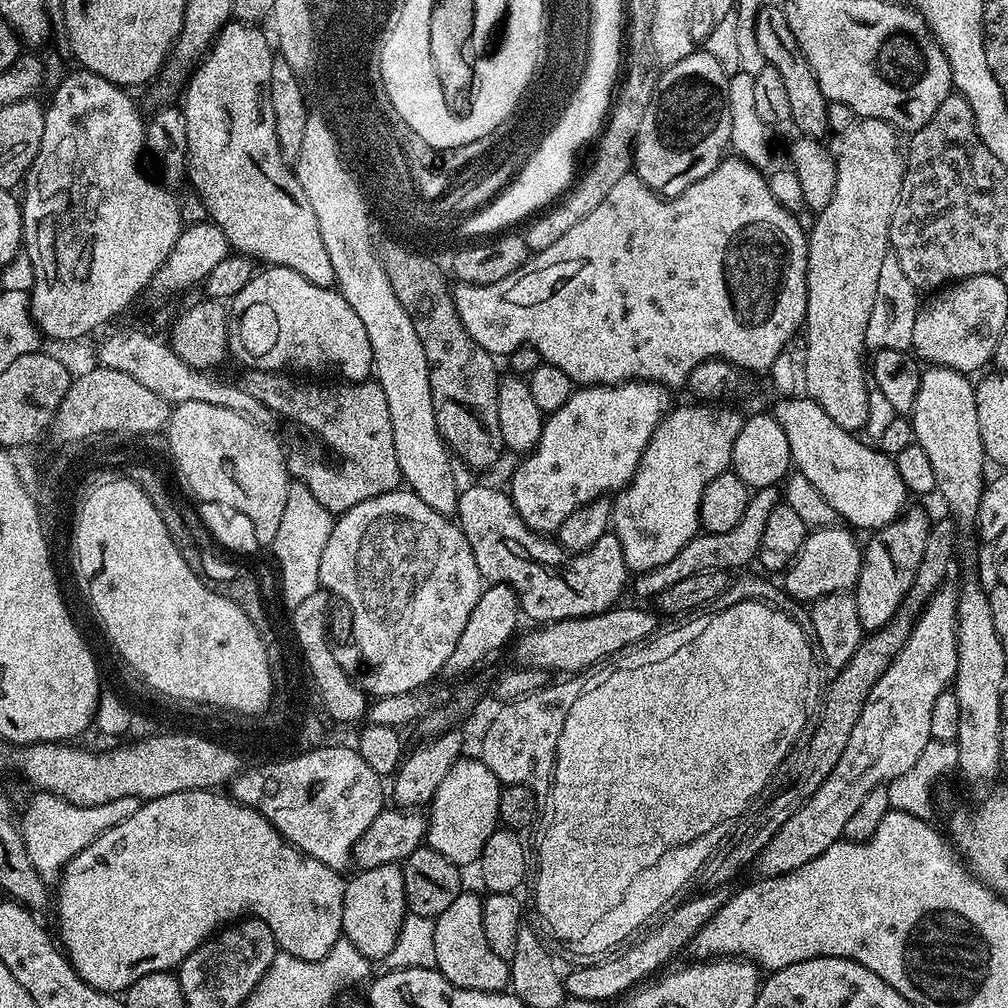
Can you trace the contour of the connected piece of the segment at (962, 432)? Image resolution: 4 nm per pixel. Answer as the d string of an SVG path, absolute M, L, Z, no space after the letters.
M928 366L920 373L918 394L914 398L914 406L910 413L912 429L916 435L916 443L926 450L930 458L930 466L934 470L936 492L948 503L947 515L956 521L957 529L971 529L978 518L978 506L984 497L984 464L986 457L982 446L982 434L978 430L978 406L976 405L976 390L965 373L955 372L952 368L937 368Z

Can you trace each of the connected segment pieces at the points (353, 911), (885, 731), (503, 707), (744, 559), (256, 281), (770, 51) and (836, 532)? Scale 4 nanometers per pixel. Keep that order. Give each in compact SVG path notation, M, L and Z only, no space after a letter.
M397 864L359 871L344 887L343 935L370 962L385 961L397 942L402 922L408 915L405 902L405 878Z
M941 586L933 592L928 599L920 615L916 617L916 624L912 628L910 638L906 646L890 662L890 666L878 678L878 682L870 690L866 706L862 706L862 714L858 714L858 723L854 731L850 733L850 742L846 742L846 750L842 750L842 758L838 758L838 766L814 790L812 797L797 810L789 820L770 838L770 842L756 857L755 867L760 867L759 875L784 876L787 872L793 872L801 868L806 862L818 858L831 844L836 843L844 834L846 822L862 806L862 798L866 798L875 788L881 787L885 782L897 779L900 775L914 766L918 756L922 754L930 734L930 713L934 711L934 702L938 702L938 694L949 691L956 679L956 667L958 666L958 646L956 645L956 597L957 589L949 586Z
M572 674L561 684L545 683L534 694L526 694L521 700L510 700L499 705L496 717L488 724L480 740L479 759L505 784L526 786L538 798L544 798L552 790L552 771L556 765L558 734L570 714L570 706L582 698L586 687L585 677Z
M757 488L748 497L746 514L742 514L742 522L737 522L731 530L722 530L722 534L704 532L698 534L670 562L662 562L662 566L654 566L654 570L646 570L635 577L636 592L640 596L659 597L662 590L674 586L674 582L682 582L682 578L690 578L694 574L706 574L706 570L722 570L735 573L735 568L744 568L755 561L760 554L762 530L766 530L766 521L776 508L778 492L776 488Z
M269 265L257 271L249 283L230 302L228 323L228 351L231 359L245 369L264 369L267 372L283 371L286 367L326 372L337 370L347 383L360 383L369 379L373 371L373 351L362 318L334 288L320 287L289 267Z
M765 6L757 15L757 40L765 55L767 67L778 70L785 83L787 97L790 103L790 122L798 130L800 136L812 139L823 139L828 132L829 101L822 94L814 72L810 70L810 62L802 54L802 50L794 38L794 30L790 30L788 20L784 16L783 7Z
M829 526L809 531L804 545L782 576L782 587L792 599L813 602L835 592L855 589L864 557L862 544L851 536L853 533L847 527L840 527L844 526Z

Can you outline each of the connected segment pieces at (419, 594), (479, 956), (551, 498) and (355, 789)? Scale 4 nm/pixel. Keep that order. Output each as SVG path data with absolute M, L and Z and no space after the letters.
M410 490L387 492L339 513L326 550L322 550L318 574L320 588L335 599L337 596L344 600L352 611L352 640L364 663L364 673L358 676L358 683L376 698L415 692L443 673L446 658L450 658L454 646L458 646L458 638L462 638L462 629L470 619L470 610L474 610L486 587L478 562L474 562L474 550L470 550L470 542L466 542L459 523L438 514L438 510L430 510L430 506Z
M461 890L458 898L434 918L434 954L436 971L441 972L454 986L466 990L503 992L509 987L509 961L498 958L486 942L486 926L482 926L481 893Z
M647 382L580 386L566 406L547 413L535 448L512 472L512 504L526 526L541 534L559 533L562 522L580 505L625 488L654 430L673 407L668 396L669 389Z
M331 743L319 748L312 748L308 751L301 751L299 753L300 756L292 756L289 760L276 760L269 768L245 767L240 775L236 776L230 782L230 795L233 800L236 800L240 804L245 804L248 808L259 808L260 813L276 827L281 838L293 844L295 848L299 848L304 855L318 858L318 862L330 866L335 872L344 874L347 873L346 870L348 867L350 869L353 867L354 861L352 858L352 851L358 842L358 838L362 838L362 834L366 834L370 822L374 822L374 818L378 818L378 814L384 811L386 807L386 801L384 801L384 796L386 800L386 788L385 785L384 788L380 785L383 784L380 775L374 770L370 770L370 766L366 766L366 762L362 762L360 753L356 751L355 747L348 746L348 748L343 748L340 744L330 744Z

